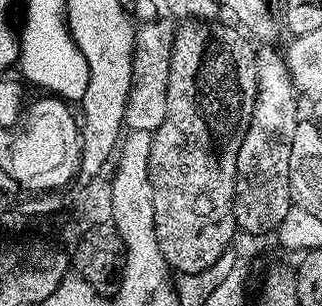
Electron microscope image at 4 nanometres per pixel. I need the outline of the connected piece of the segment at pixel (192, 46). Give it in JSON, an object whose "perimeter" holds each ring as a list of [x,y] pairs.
{"perimeter":[[[195,19],[184,20],[175,30],[173,55],[169,63],[169,91],[167,92],[169,103],[165,106],[165,123],[161,123],[161,127],[157,127],[151,134],[151,146],[149,147],[149,183],[153,187],[153,223],[157,231],[157,247],[161,247],[161,255],[165,255],[168,265],[176,274],[203,271],[220,259],[223,252],[232,248],[233,241],[231,240],[237,235],[234,221],[237,155],[241,149],[242,140],[245,139],[250,117],[253,115],[254,101],[257,99],[258,91],[257,67],[255,66],[256,50],[253,46],[251,47],[252,42],[238,28],[232,27],[233,29],[230,29],[227,25],[207,26],[203,21],[191,20]]]}

